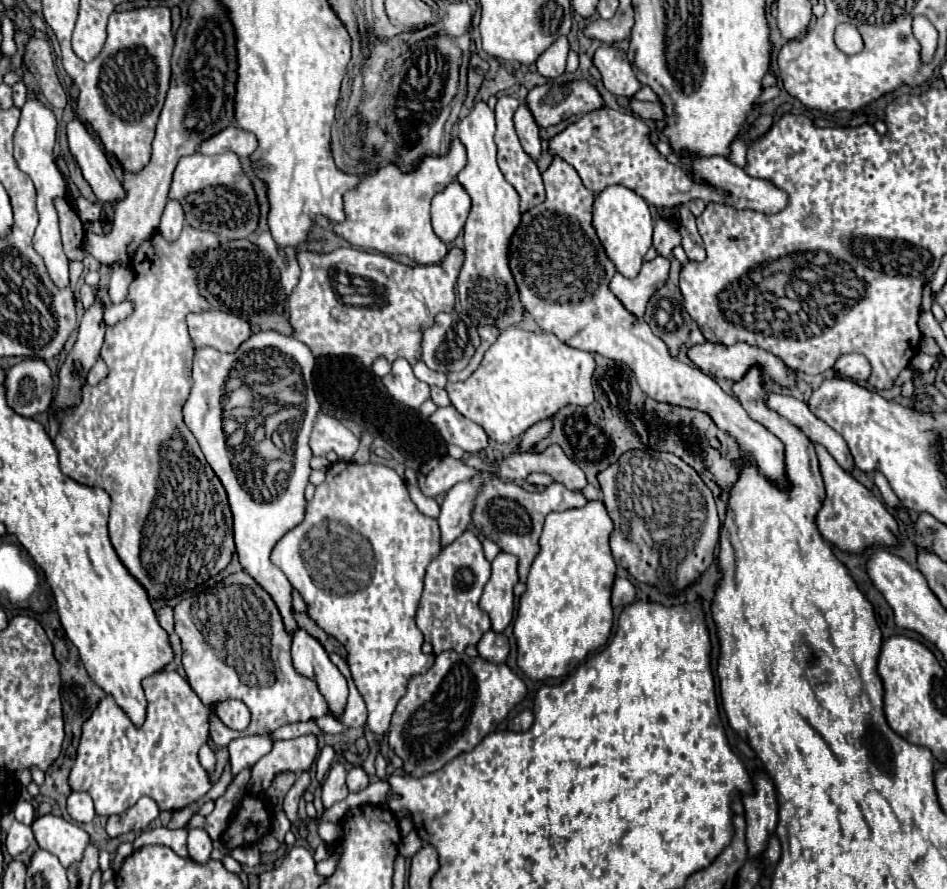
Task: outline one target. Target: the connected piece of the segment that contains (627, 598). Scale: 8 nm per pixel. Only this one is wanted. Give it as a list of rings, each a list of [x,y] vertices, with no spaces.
[[[617,578],[613,584],[611,604],[613,606],[627,606],[633,600],[635,600],[635,586],[627,578]]]

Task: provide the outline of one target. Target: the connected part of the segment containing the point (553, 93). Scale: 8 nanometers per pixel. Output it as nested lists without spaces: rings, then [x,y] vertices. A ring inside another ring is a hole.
[[[585,80],[567,84],[543,84],[529,90],[525,104],[533,114],[537,126],[549,128],[571,116],[601,108],[603,100],[595,86]]]

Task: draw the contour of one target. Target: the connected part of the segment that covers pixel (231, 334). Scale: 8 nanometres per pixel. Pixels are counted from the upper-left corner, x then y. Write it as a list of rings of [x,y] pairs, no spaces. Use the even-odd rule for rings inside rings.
[[[221,310],[187,314],[187,326],[195,348],[211,346],[221,352],[235,352],[235,348],[251,336],[251,328],[243,318]]]

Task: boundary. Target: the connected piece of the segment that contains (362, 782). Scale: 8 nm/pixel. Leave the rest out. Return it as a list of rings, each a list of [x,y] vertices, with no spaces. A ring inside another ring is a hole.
[[[353,766],[347,774],[347,788],[349,792],[359,792],[369,784],[369,774],[363,770],[363,766]]]

